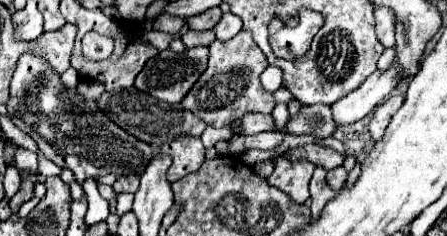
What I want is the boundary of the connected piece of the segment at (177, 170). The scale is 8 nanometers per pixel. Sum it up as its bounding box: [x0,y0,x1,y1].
[159,137,205,183]

